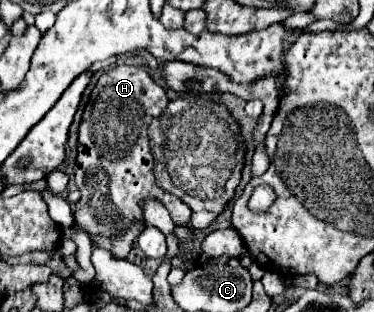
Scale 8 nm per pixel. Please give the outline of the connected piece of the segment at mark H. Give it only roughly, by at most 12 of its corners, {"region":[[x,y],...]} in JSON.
{"region":[[140,66],[98,78],[78,130],[74,228],[112,240],[162,202],[148,126],[168,104]]}

